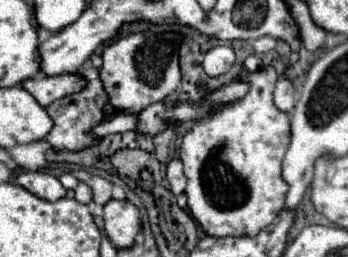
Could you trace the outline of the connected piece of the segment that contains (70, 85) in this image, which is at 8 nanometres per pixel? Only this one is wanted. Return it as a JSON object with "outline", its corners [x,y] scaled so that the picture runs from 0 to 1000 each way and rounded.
{"outline":[[[112,276],[106,292],[78,307],[66,323],[66,346],[83,354],[118,416],[135,416],[147,409],[147,393],[164,393],[170,377],[187,377],[193,362],[216,362],[216,346],[227,346],[227,315],[216,315],[216,284],[144,300]]]}

